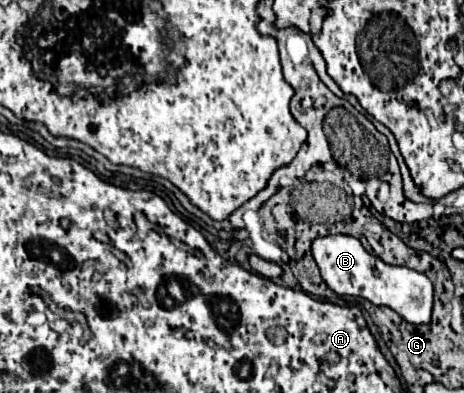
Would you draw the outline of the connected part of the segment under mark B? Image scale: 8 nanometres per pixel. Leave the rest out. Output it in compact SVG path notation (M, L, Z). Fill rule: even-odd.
M327 235L323 239L315 239L313 257L321 269L323 281L337 295L353 295L371 301L373 305L391 307L399 313L407 323L413 325L429 325L433 311L433 283L427 275L417 273L409 267L387 265L379 257L367 253L359 239L351 235Z

